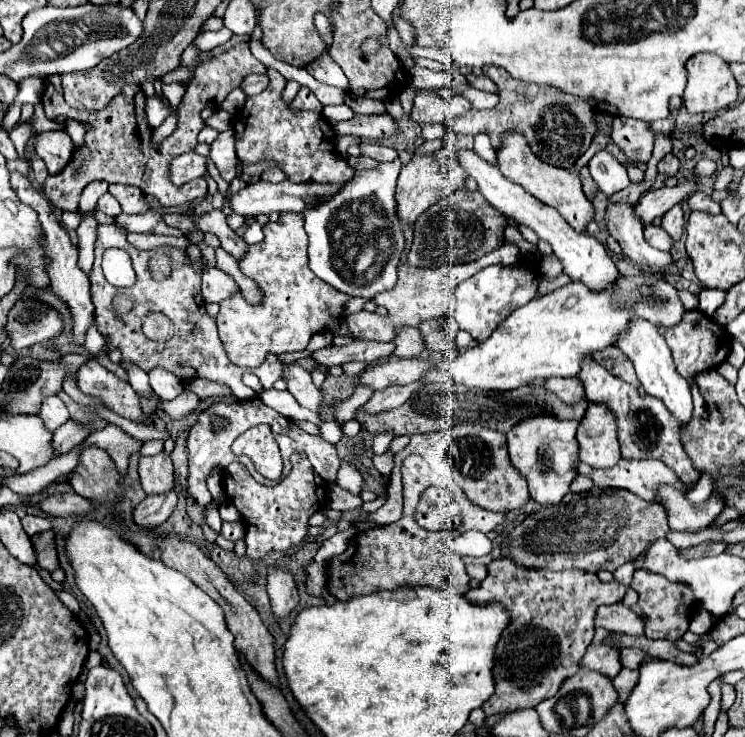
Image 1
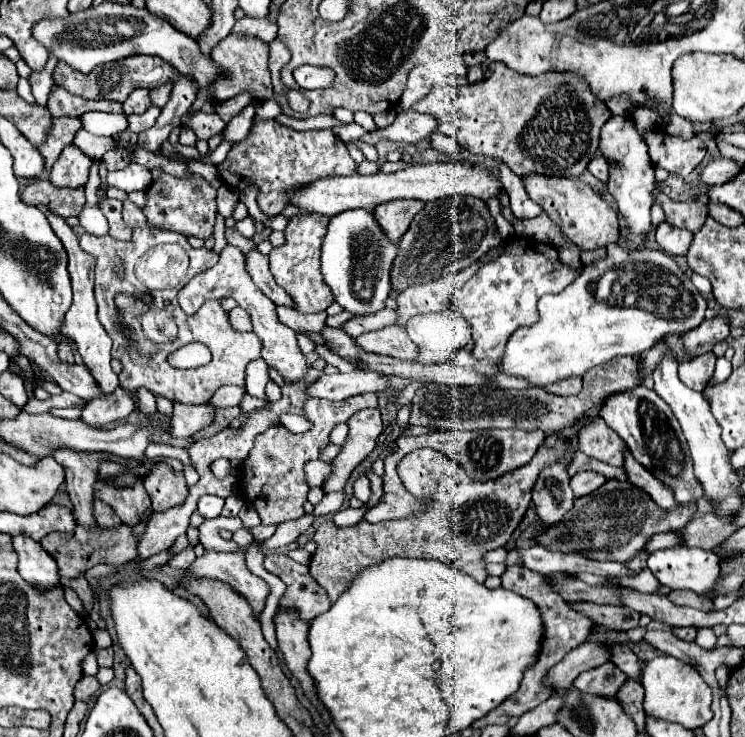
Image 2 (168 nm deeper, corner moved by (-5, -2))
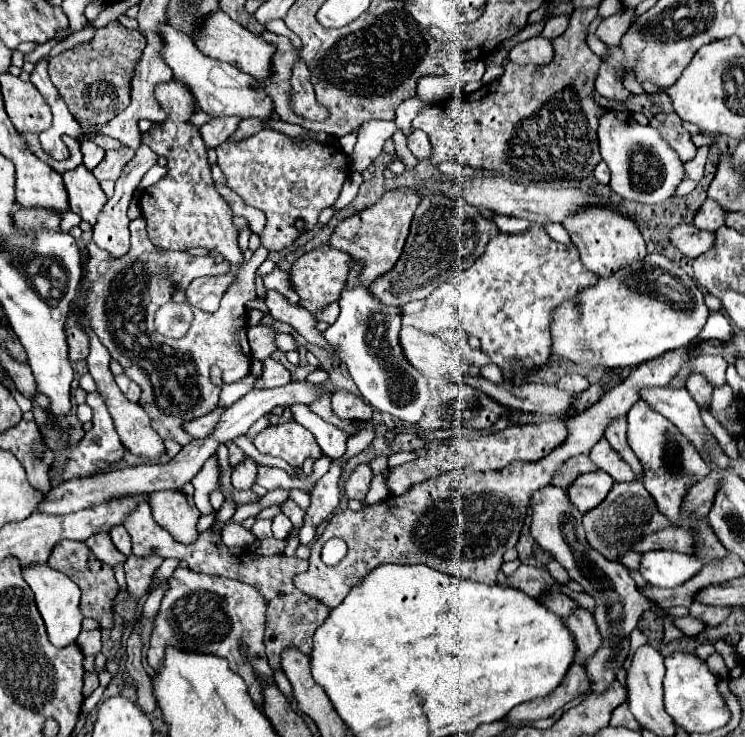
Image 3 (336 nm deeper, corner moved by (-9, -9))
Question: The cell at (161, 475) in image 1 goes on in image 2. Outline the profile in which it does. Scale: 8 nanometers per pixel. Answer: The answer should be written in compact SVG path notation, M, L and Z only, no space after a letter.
M156 464L144 478L144 488L152 500L154 512L166 512L174 506L182 506L188 496L184 474L176 472L168 464Z

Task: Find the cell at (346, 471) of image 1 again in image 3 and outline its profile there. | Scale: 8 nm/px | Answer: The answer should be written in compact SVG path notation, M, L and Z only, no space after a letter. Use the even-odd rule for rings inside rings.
M178 567L170 577L170 589L164 593L158 617L154 621L148 663L152 669L158 669L162 665L166 645L174 645L184 651L214 653L230 661L230 669L246 681L248 693L254 697L256 705L262 707L262 681L258 679L258 673L264 681L272 681L272 669L266 661L264 625L266 599L258 593L258 589L226 577L194 573ZM242 643L246 645L246 653L240 653Z

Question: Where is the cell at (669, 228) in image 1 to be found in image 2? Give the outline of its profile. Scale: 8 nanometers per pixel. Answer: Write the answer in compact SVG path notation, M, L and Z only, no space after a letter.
M654 190L654 196L662 204L662 208L666 212L666 220L670 220L670 224L688 228L690 232L698 232L704 226L704 222L708 218L708 204L704 204L700 200L674 202L674 200L666 198L666 194L662 194L660 190Z

